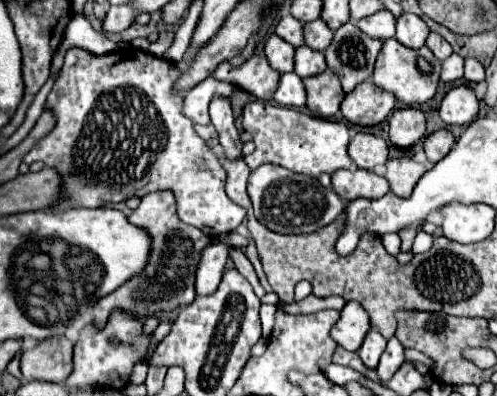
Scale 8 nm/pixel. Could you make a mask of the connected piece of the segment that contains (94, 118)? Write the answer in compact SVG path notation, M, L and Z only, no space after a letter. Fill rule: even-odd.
M133 46L103 56L91 54L83 48L71 48L65 54L65 64L59 70L55 86L45 104L57 116L57 126L23 158L25 164L41 160L45 166L59 172L61 194L65 196L51 206L51 210L97 208L105 206L107 202L123 202L131 196L139 196L143 188L155 180L155 190L175 192L179 218L201 228L207 236L233 232L243 222L245 208L229 200L225 192L227 172L219 164L217 156L207 148L205 140L197 136L193 122L183 116L183 92L175 90L179 76L181 70L175 62L167 62L165 58L157 58L151 52L143 52Z

